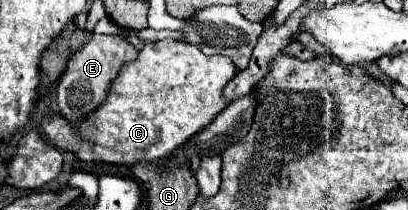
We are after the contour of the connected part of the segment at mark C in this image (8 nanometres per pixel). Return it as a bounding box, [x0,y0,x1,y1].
[42,39,238,165]

